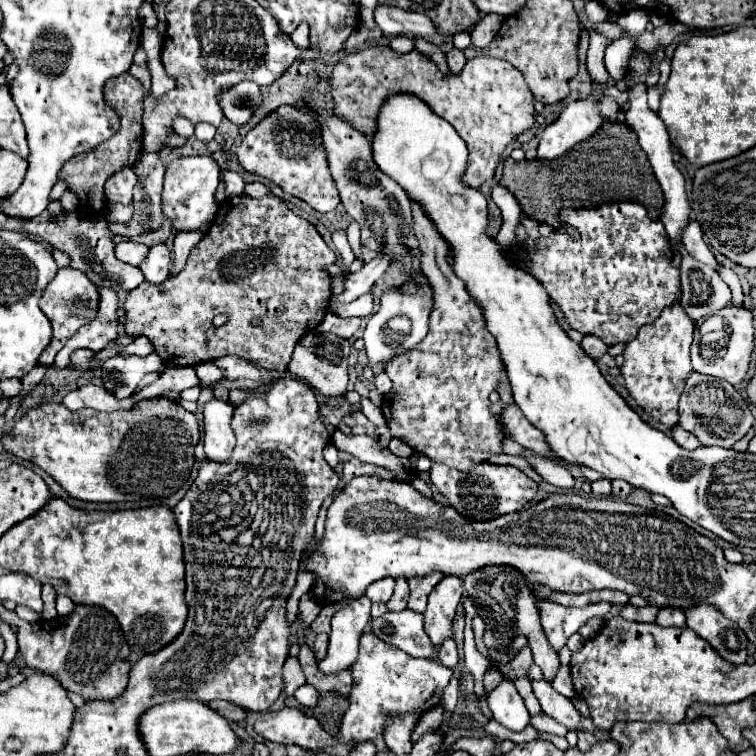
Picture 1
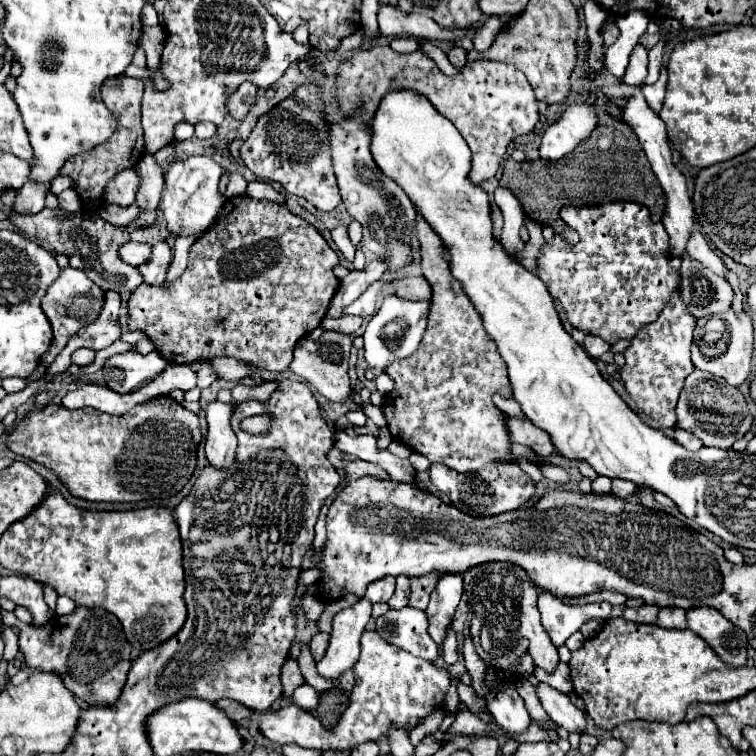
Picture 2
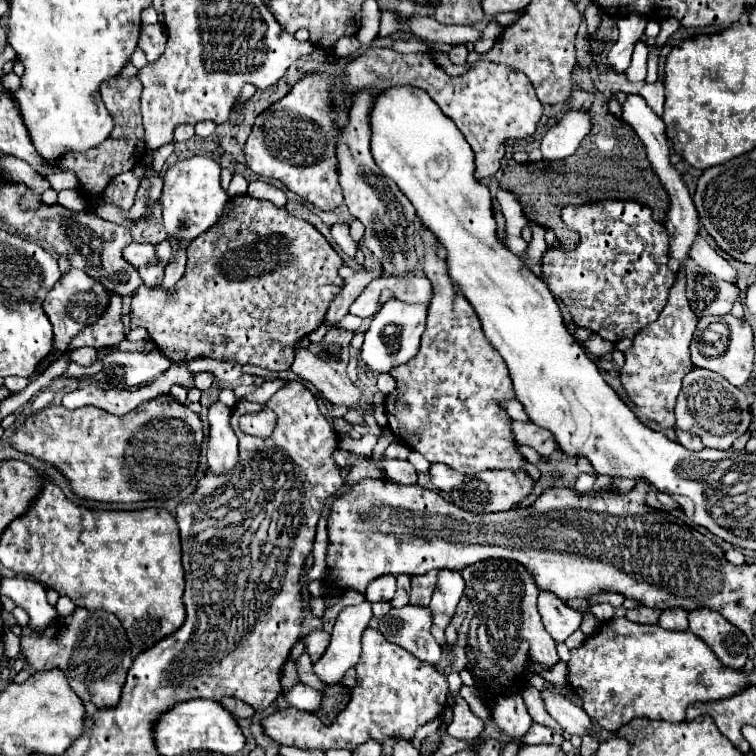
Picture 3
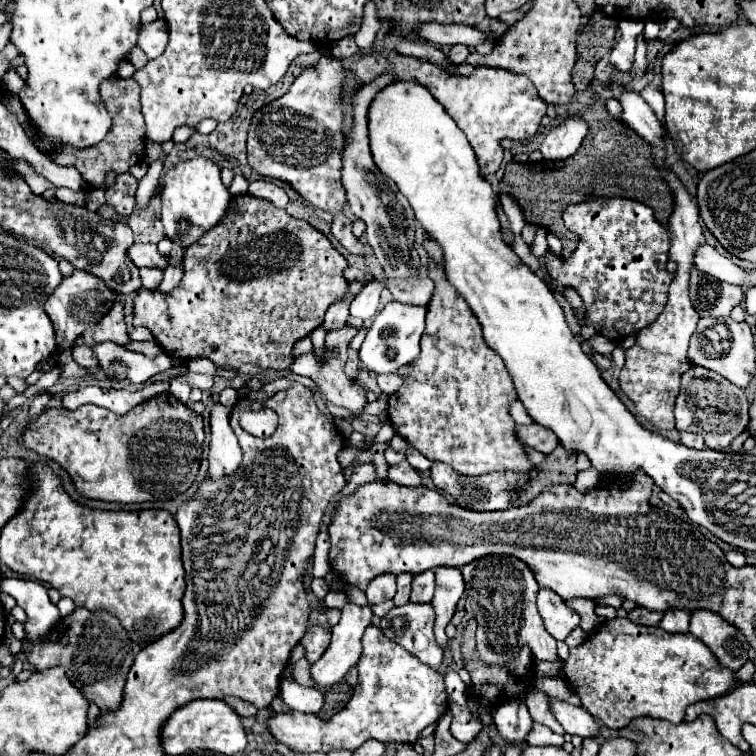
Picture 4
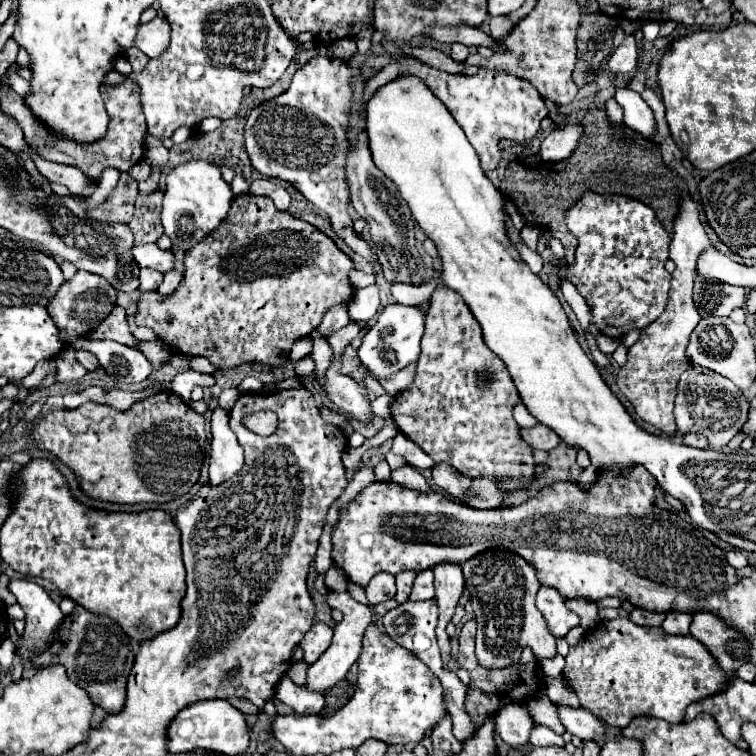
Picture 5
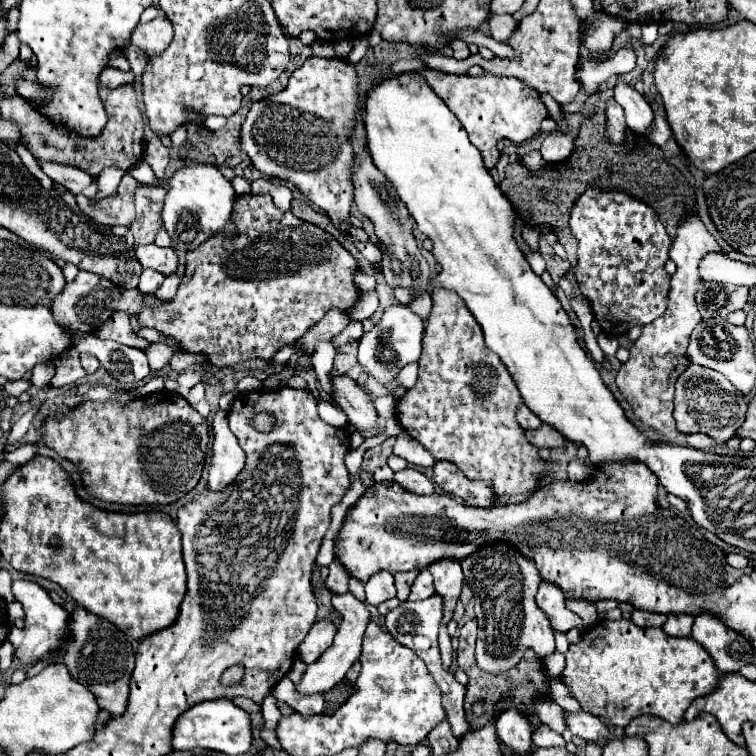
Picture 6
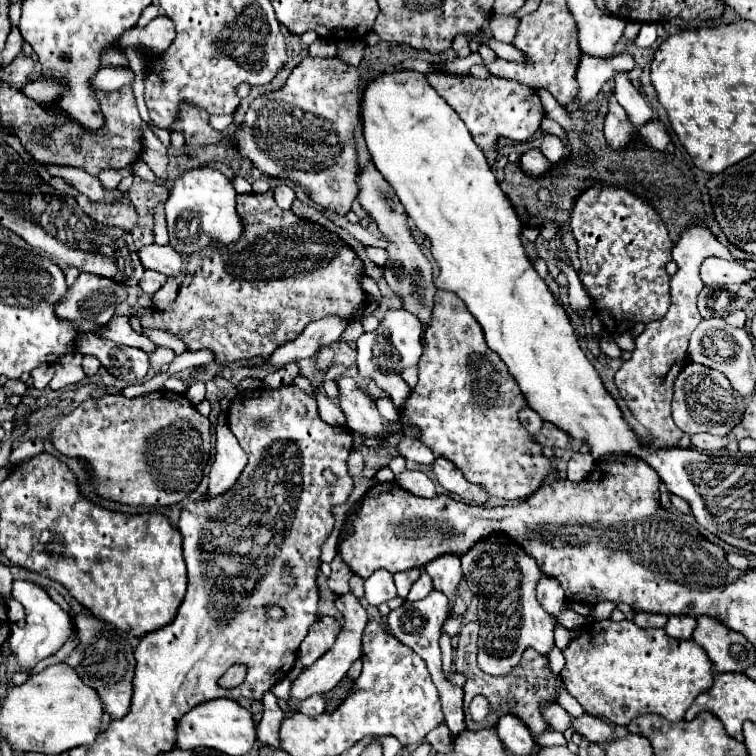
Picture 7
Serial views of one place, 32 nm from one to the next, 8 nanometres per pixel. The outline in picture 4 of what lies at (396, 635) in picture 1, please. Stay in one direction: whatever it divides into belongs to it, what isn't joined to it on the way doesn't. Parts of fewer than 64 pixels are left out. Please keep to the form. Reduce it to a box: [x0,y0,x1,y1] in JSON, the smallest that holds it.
[380,604,442,670]

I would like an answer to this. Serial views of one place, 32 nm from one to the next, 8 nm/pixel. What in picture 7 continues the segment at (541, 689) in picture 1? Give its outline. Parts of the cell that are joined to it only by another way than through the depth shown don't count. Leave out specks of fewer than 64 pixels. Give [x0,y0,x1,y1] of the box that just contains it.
[570,714,612,744]

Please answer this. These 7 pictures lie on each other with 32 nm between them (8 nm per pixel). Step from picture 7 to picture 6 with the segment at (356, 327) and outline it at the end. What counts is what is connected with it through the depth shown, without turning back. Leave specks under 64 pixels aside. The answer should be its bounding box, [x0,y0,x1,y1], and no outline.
[332,322,364,352]

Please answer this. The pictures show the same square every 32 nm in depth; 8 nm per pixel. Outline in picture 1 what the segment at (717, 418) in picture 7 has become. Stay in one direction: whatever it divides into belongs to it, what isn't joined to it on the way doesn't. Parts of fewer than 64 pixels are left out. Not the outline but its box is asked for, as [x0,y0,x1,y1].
[680,372,754,448]

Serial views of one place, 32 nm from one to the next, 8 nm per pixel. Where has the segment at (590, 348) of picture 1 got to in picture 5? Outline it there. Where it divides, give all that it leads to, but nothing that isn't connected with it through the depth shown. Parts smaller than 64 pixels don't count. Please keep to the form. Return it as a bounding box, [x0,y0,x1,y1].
[596,334,618,356]

